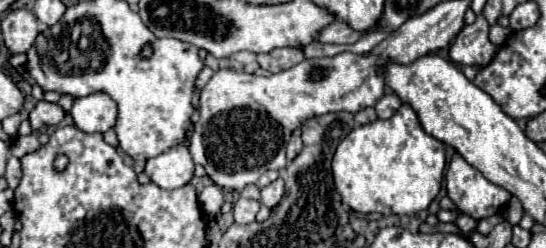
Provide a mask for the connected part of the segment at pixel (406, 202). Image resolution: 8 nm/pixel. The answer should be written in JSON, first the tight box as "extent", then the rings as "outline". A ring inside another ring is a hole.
{"extent":[333,104,445,214],"outline":[[[403,104],[389,120],[357,126],[345,138],[345,152],[337,150],[333,184],[345,206],[357,212],[415,214],[427,210],[439,194],[445,170],[445,146],[423,132],[415,110]]]}

